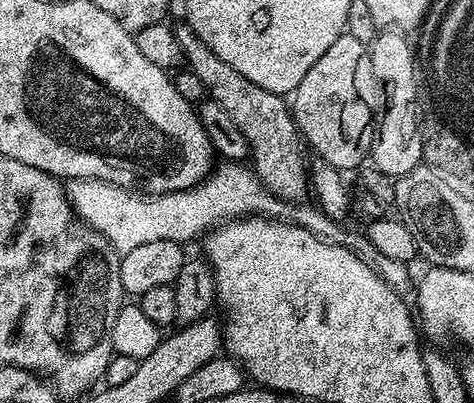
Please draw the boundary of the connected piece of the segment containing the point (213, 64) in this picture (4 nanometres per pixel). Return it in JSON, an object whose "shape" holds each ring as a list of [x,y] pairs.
{"shape":[[[179,23],[179,27],[173,28],[173,33],[182,46],[185,66],[203,82],[205,94],[224,105],[228,117],[232,117],[232,122],[239,127],[240,133],[248,137],[252,170],[262,182],[262,186],[287,204],[301,204],[305,200],[302,198],[311,194],[312,184],[308,174],[304,140],[298,124],[294,122],[287,100],[268,89],[260,89],[260,85],[248,81],[248,77],[240,77],[240,73],[236,73],[236,69],[228,65],[228,61],[220,61],[220,57],[216,57],[212,49],[208,49],[208,45],[199,41],[198,34],[189,23]]]}

